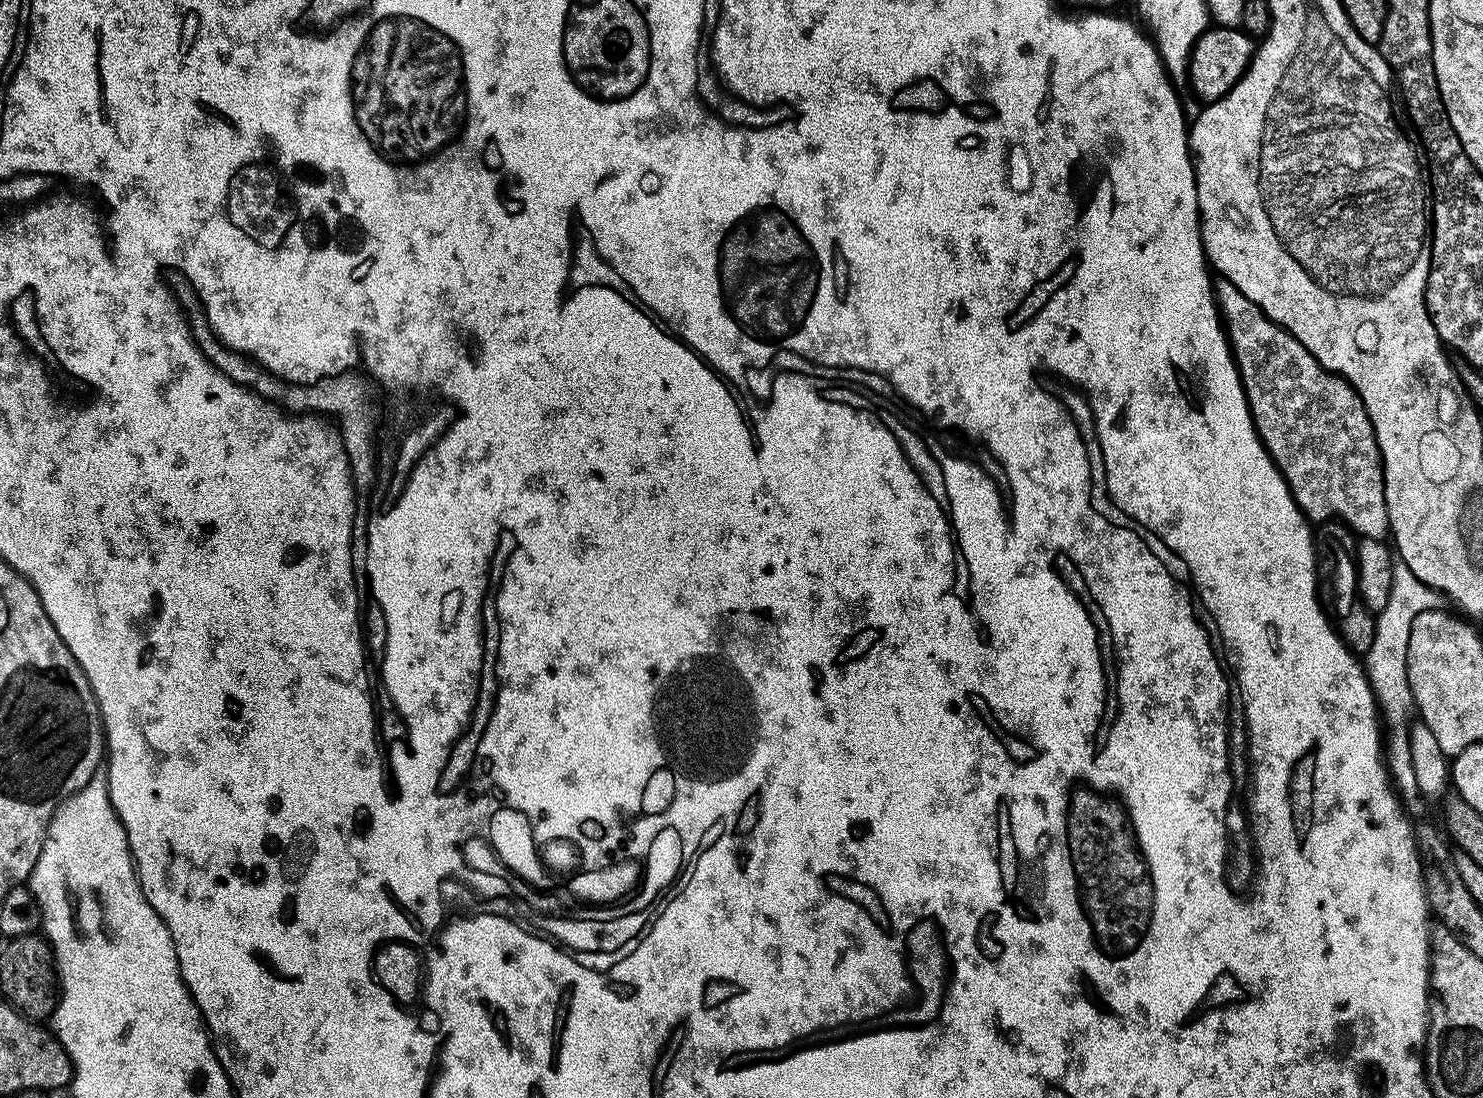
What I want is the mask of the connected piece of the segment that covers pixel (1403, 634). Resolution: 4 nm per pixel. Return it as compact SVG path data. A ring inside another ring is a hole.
M1399 562L1393 563L1390 594L1386 598L1386 606L1376 616L1374 642L1370 642L1370 650L1362 660L1382 721L1384 762L1401 805L1409 813L1418 811L1420 804L1422 805L1418 781L1414 778L1414 762L1410 759L1410 730L1414 723L1414 713L1417 711L1416 699L1410 690L1408 677L1410 626L1414 624L1414 618L1418 618L1418 614L1439 609L1440 600L1442 601L1441 593L1414 578L1407 566Z

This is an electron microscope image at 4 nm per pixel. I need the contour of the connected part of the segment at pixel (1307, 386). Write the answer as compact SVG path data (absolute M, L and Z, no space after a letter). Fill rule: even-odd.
M1220 278L1215 281L1214 291L1256 432L1277 470L1288 483L1296 505L1304 511L1309 521L1337 519L1347 524L1357 537L1384 540L1390 532L1384 493L1384 463L1374 438L1370 414L1366 414L1362 398L1343 378L1327 372L1318 358L1314 358L1314 354L1310 354L1310 350L1298 342L1298 338L1266 318L1264 311L1254 306L1254 302L1250 302L1250 298L1246 298L1238 286Z

